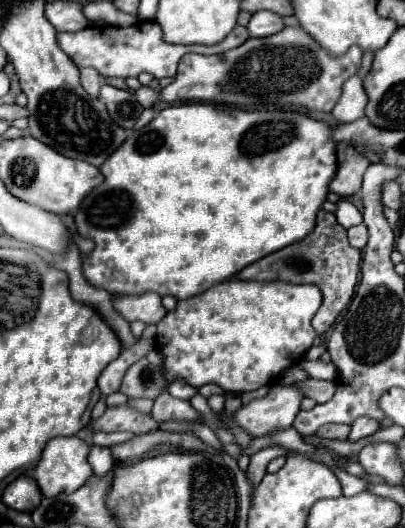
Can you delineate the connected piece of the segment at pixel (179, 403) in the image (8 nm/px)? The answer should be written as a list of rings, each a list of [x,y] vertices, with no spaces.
[[[163,389],[161,397],[155,399],[153,405],[153,417],[161,423],[167,419],[187,419],[187,421],[203,421],[201,413],[197,413],[189,401],[183,399],[175,399],[167,393],[167,389]]]

